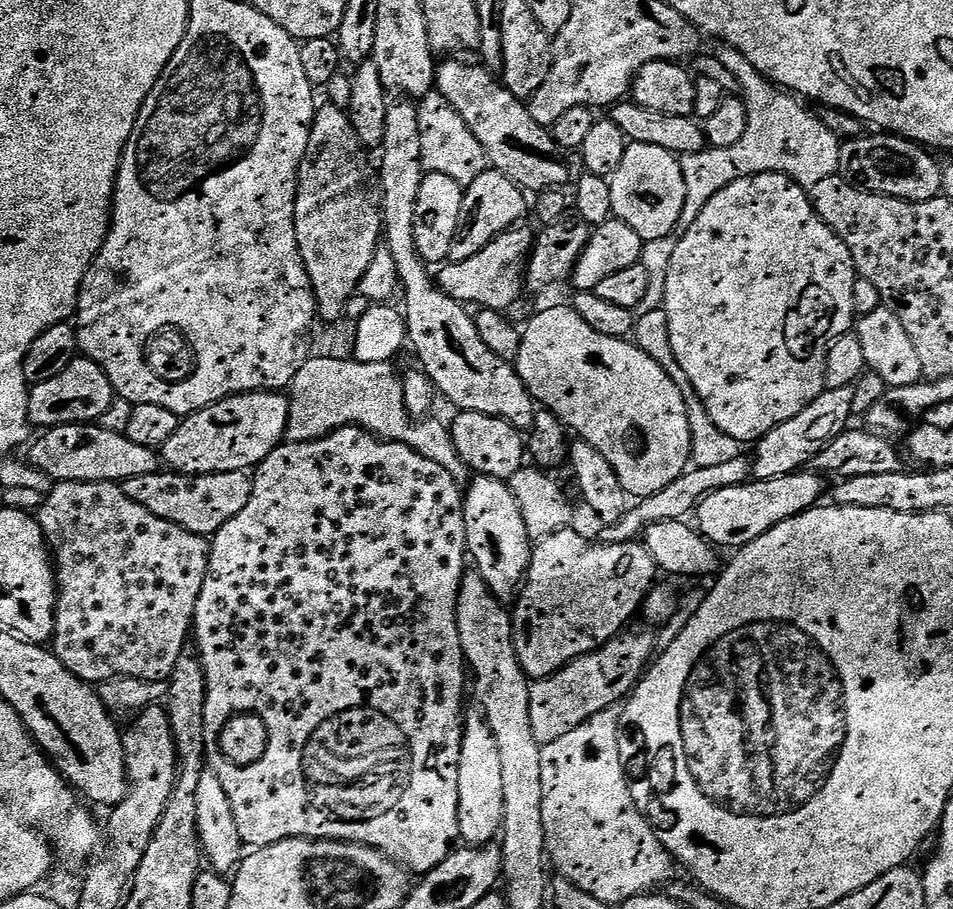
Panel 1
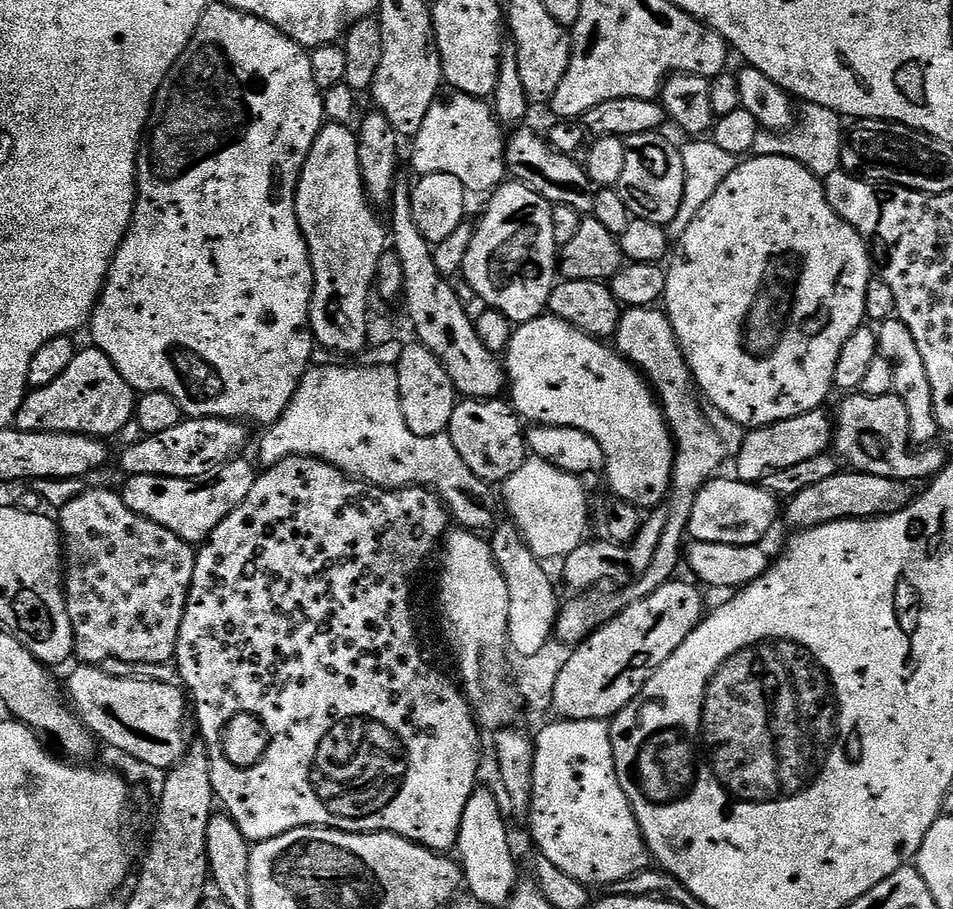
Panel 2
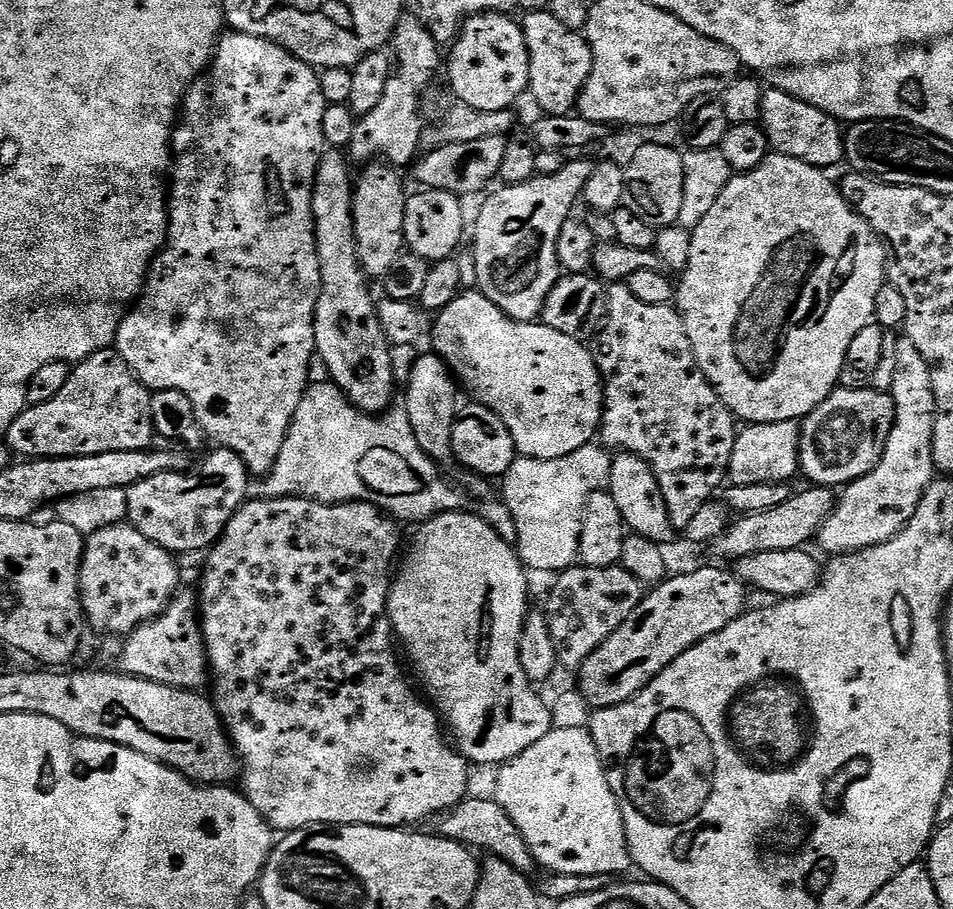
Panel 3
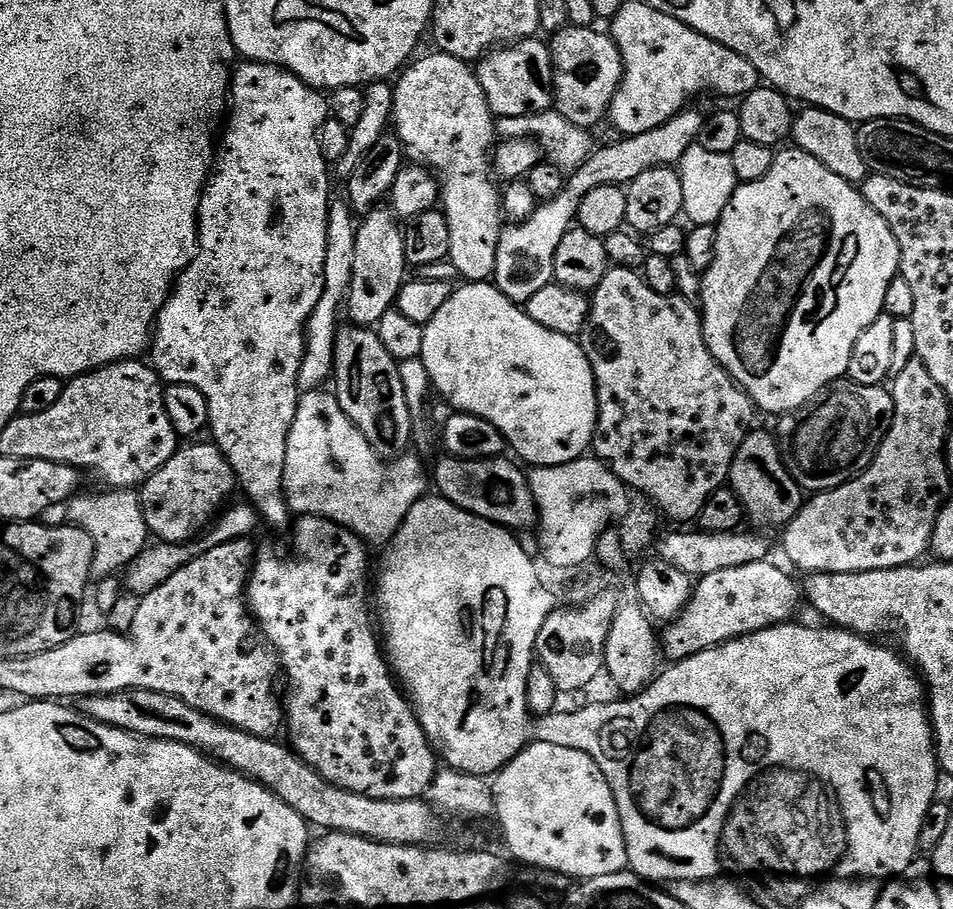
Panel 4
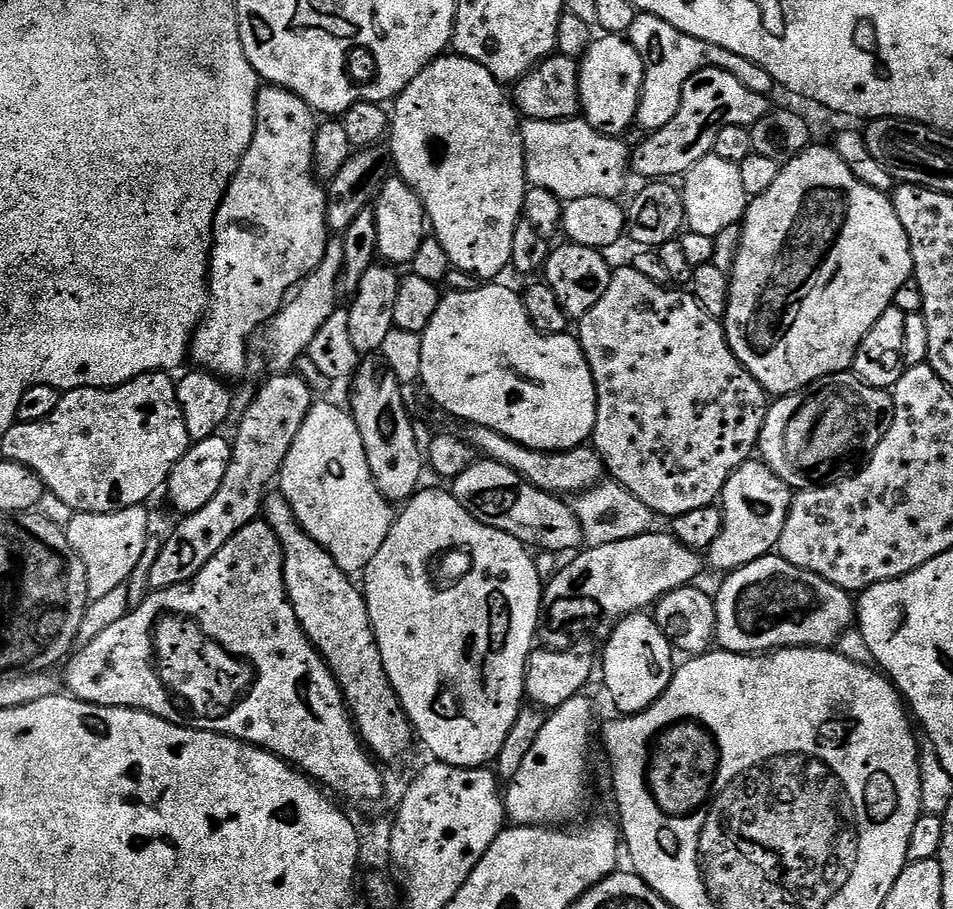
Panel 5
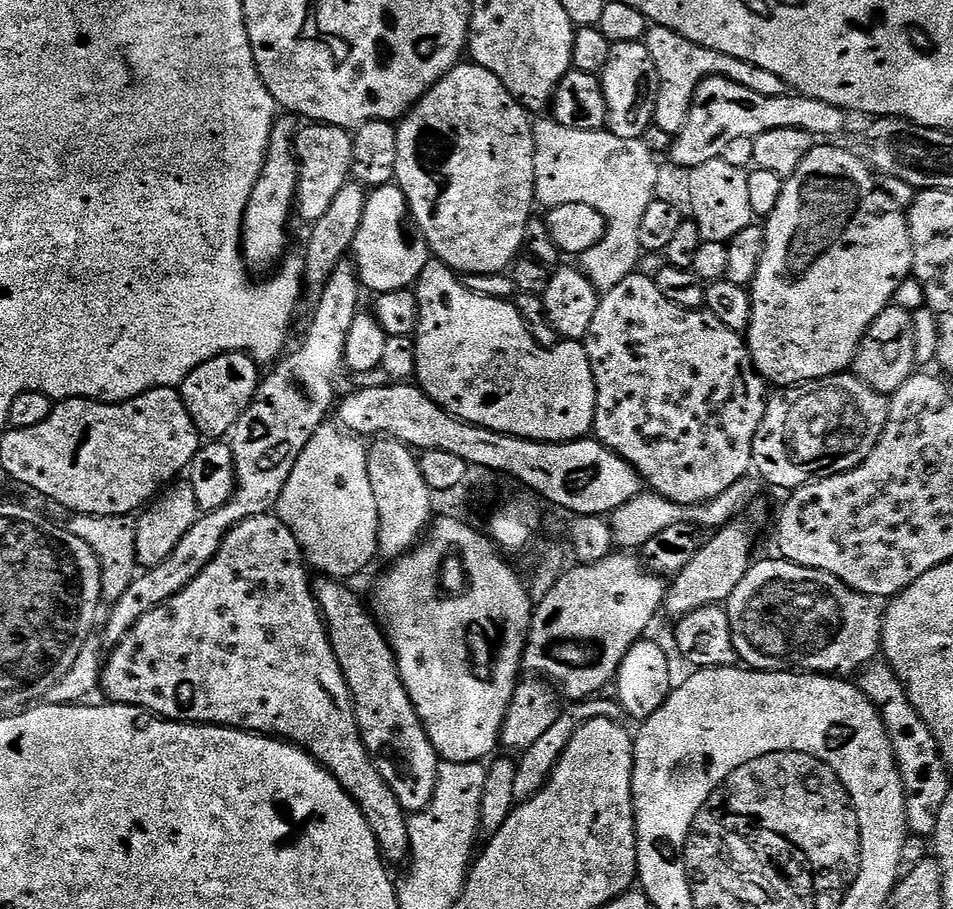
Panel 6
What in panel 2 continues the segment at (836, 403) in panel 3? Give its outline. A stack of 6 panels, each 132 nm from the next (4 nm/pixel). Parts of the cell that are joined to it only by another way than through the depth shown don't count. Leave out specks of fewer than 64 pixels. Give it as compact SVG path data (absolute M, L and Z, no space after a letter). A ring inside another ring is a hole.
M848 394L843 399L840 409L834 412L831 447L843 463L844 460L848 463L845 465L851 471L905 482L927 481L933 475L934 468L924 464L922 457L908 456L910 418L906 414L906 406L902 406L895 394L882 398Z

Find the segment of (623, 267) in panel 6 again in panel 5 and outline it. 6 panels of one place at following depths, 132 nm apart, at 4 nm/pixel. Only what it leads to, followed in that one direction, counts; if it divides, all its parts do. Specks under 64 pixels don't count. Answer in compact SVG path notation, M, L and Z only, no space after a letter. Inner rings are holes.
M583 118L570 120L529 120L525 119L520 126L524 143L524 165L528 175L528 183L541 187L554 194L561 202L574 198L610 198L623 197L624 183L630 177L630 148L623 139L604 136L598 128L592 127Z

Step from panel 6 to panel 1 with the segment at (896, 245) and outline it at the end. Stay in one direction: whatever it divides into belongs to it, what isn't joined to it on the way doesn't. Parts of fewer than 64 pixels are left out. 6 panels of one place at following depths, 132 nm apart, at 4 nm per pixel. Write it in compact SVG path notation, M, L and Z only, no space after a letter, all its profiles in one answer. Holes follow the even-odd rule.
M781 172L747 176L730 182L730 186L718 190L718 194L714 194L714 198L706 202L706 210L698 214L694 226L690 226L690 230L686 230L686 234L680 237L678 246L674 249L674 258L670 258L670 274L666 274L666 294L662 307L669 316L670 343L674 357L693 383L711 421L723 434L736 439L741 446L755 445L757 440L770 434L770 430L782 426L782 422L790 422L794 414L802 414L802 410L806 410L806 406L810 406L814 398L825 392L828 347L842 334L851 332L854 328L854 282L857 278L850 250L844 245L842 238L838 238L838 234L834 234L834 230L830 230L830 226L822 222L822 218L814 210L811 195L789 176L783 176Z

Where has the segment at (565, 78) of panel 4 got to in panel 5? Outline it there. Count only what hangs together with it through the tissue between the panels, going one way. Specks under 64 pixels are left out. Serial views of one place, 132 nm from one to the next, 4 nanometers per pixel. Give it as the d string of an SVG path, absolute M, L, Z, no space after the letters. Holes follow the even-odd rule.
M604 34L599 38L593 39L592 45L584 51L578 63L580 65L580 111L583 119L587 120L592 127L598 128L600 133L604 136L623 137L625 135L623 132L626 131L628 127L633 127L633 125L636 124L636 111L638 110L638 102L640 101L642 86L644 85L644 63L638 54L638 50L634 50L634 46L624 36L609 36Z

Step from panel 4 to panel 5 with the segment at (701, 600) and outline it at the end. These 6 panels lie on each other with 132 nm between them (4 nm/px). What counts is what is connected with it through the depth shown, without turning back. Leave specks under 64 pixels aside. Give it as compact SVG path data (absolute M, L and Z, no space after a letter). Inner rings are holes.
M769 554L750 562L746 566L737 568L735 572L729 572L723 577L720 589L714 592L716 602L716 638L715 643L725 652L743 652L745 654L763 654L774 652L778 648L832 648L840 640L840 636L848 628L853 627L856 618L856 605L853 597L846 590L842 590L834 582L826 582L818 574L810 570L802 570L790 562L786 562L778 554Z

